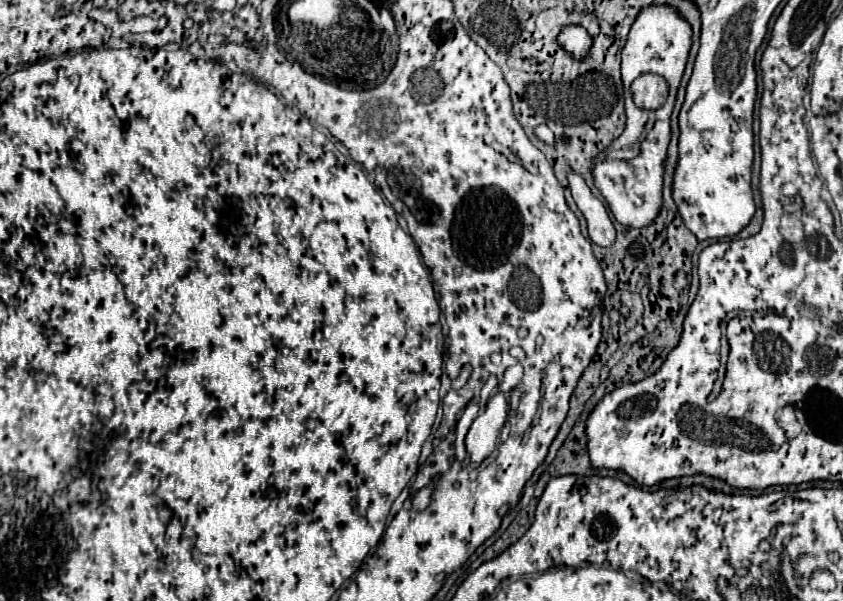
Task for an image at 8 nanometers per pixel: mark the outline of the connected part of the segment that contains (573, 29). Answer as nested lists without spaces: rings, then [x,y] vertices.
[[[570,24],[562,28],[562,32],[558,34],[558,42],[576,60],[586,60],[590,56],[592,36],[580,24]]]

